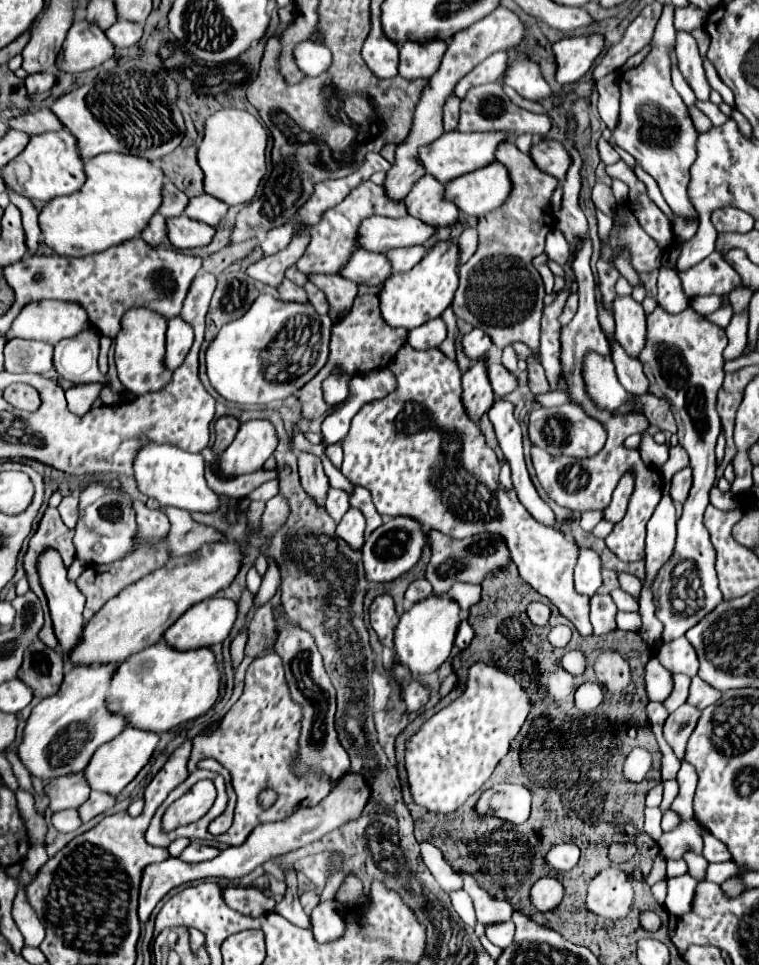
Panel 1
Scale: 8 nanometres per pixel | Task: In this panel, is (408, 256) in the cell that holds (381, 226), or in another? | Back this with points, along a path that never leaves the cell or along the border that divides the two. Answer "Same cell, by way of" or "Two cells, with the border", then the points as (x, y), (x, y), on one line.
Two cells, with the border (385, 254), (387, 253), (387, 251), (390, 251), (391, 249), (422, 245)

